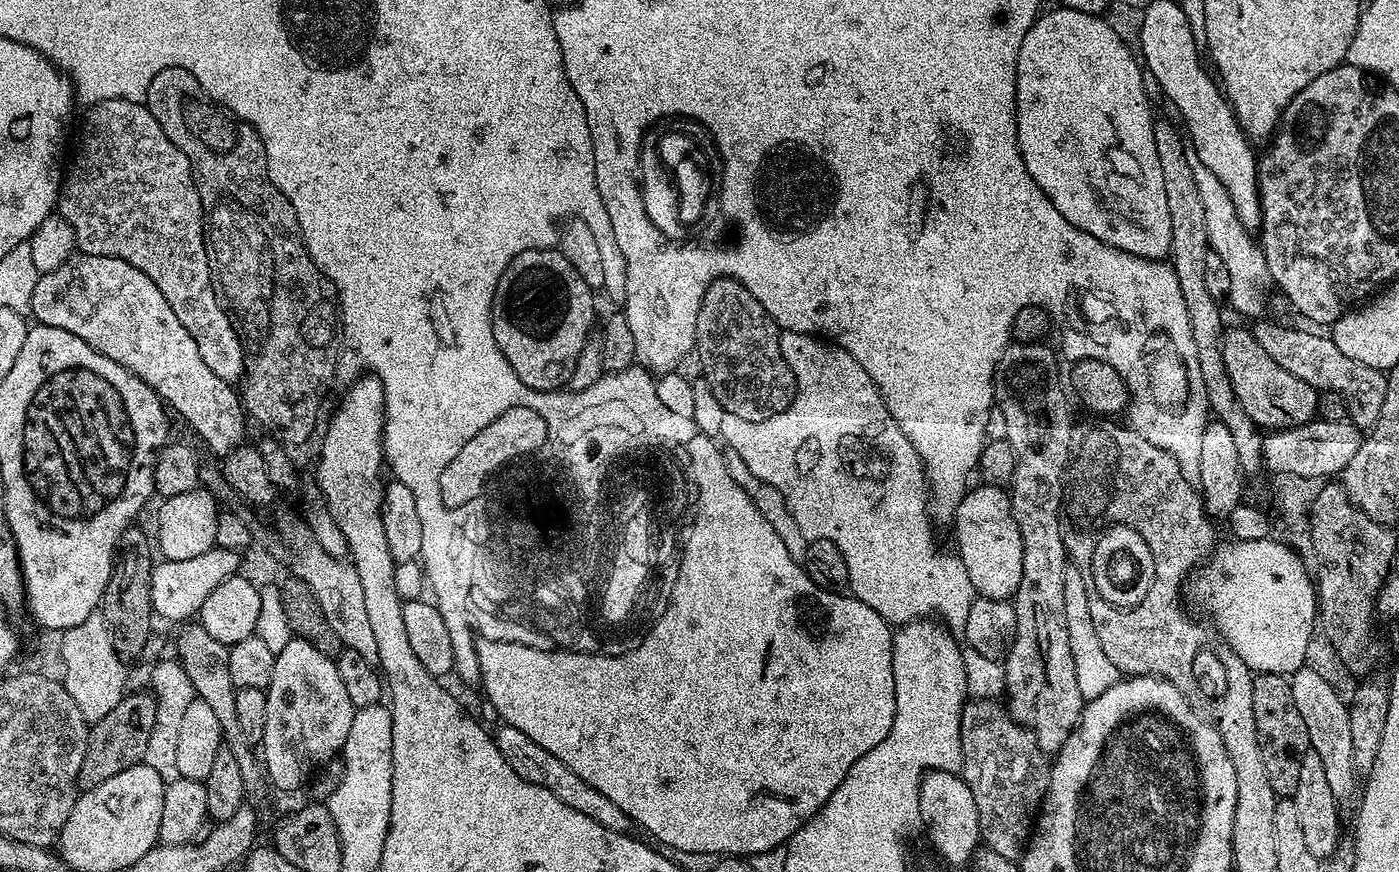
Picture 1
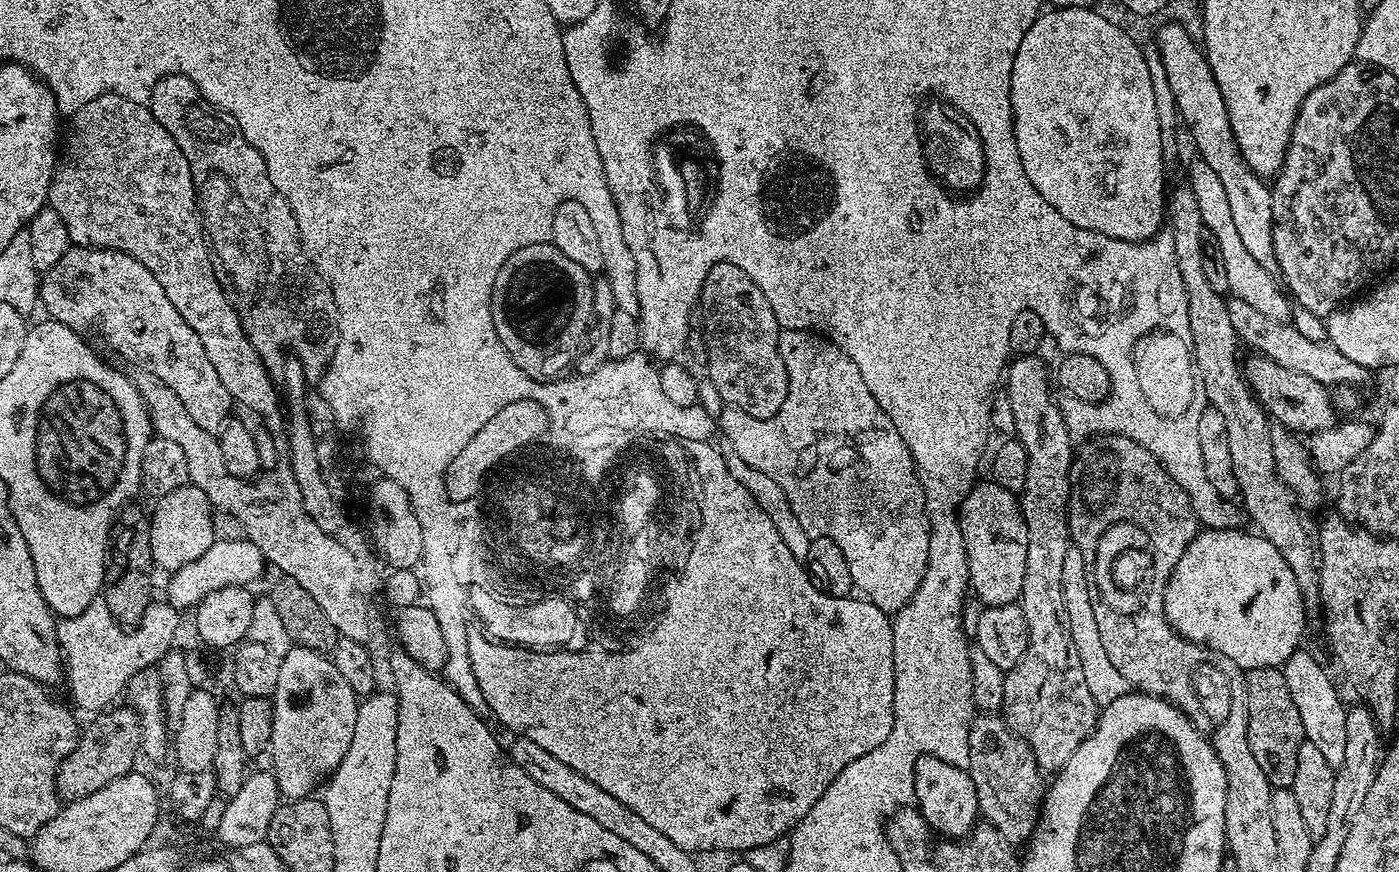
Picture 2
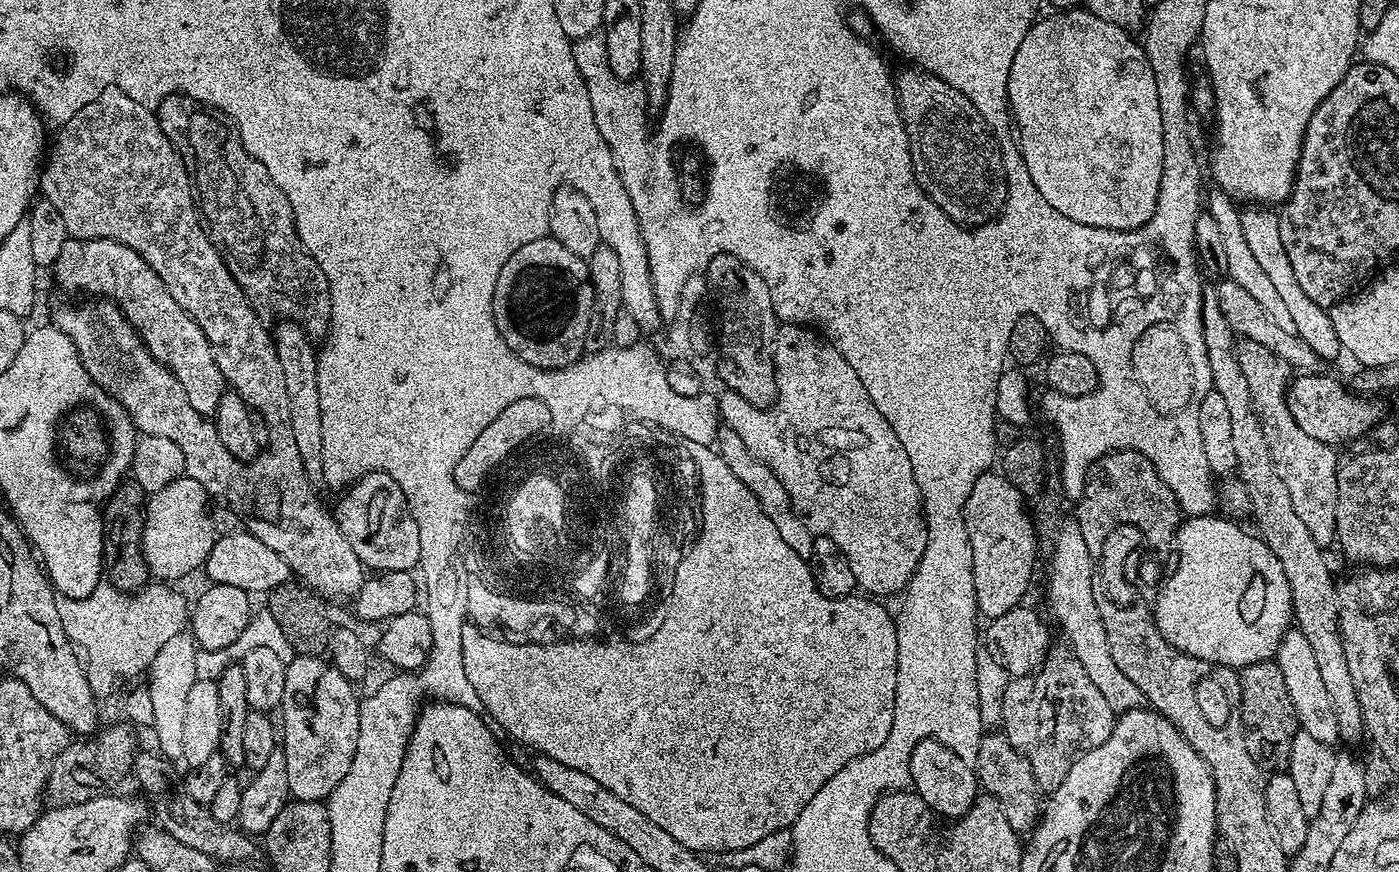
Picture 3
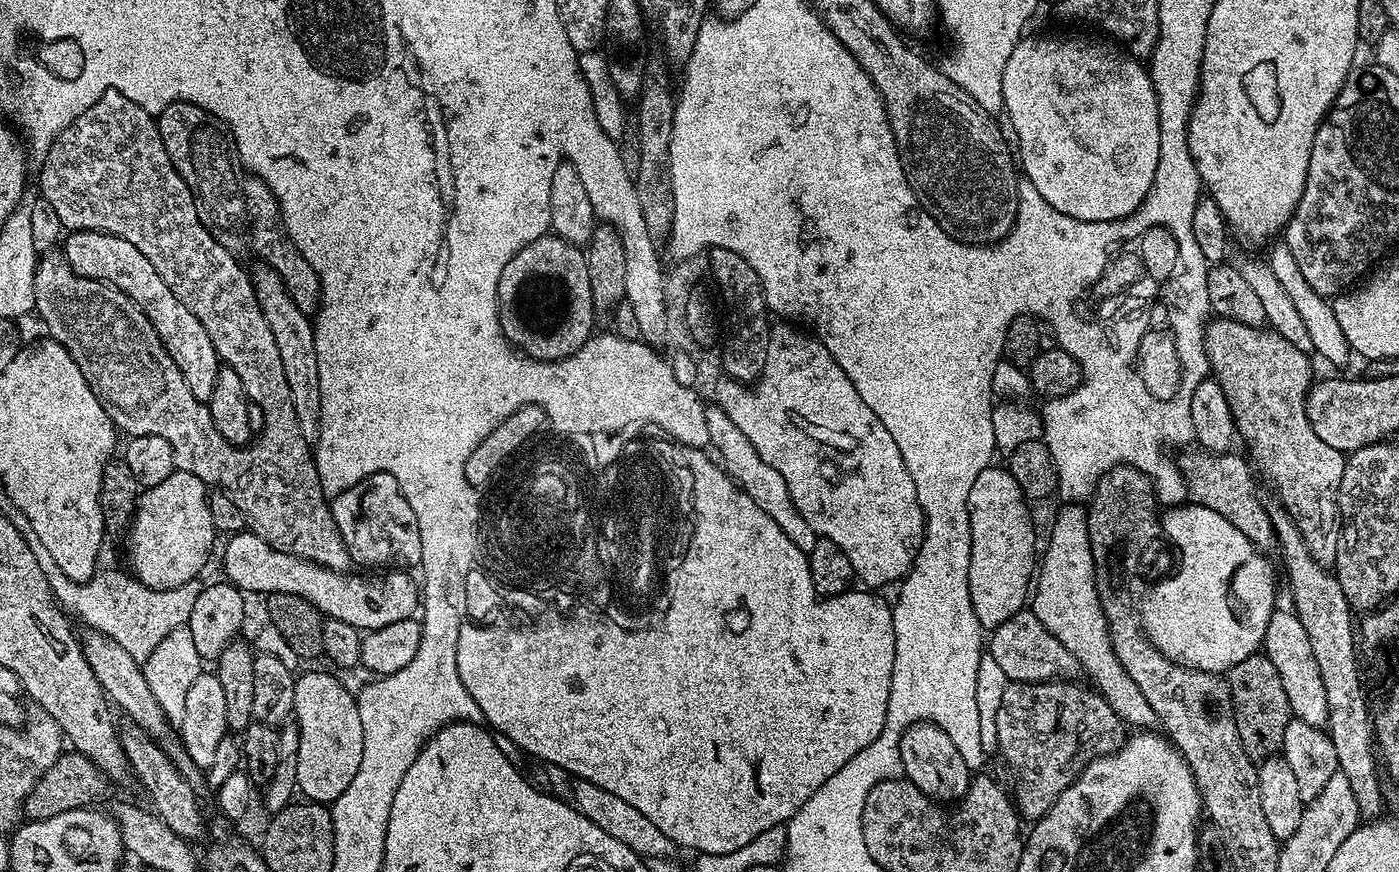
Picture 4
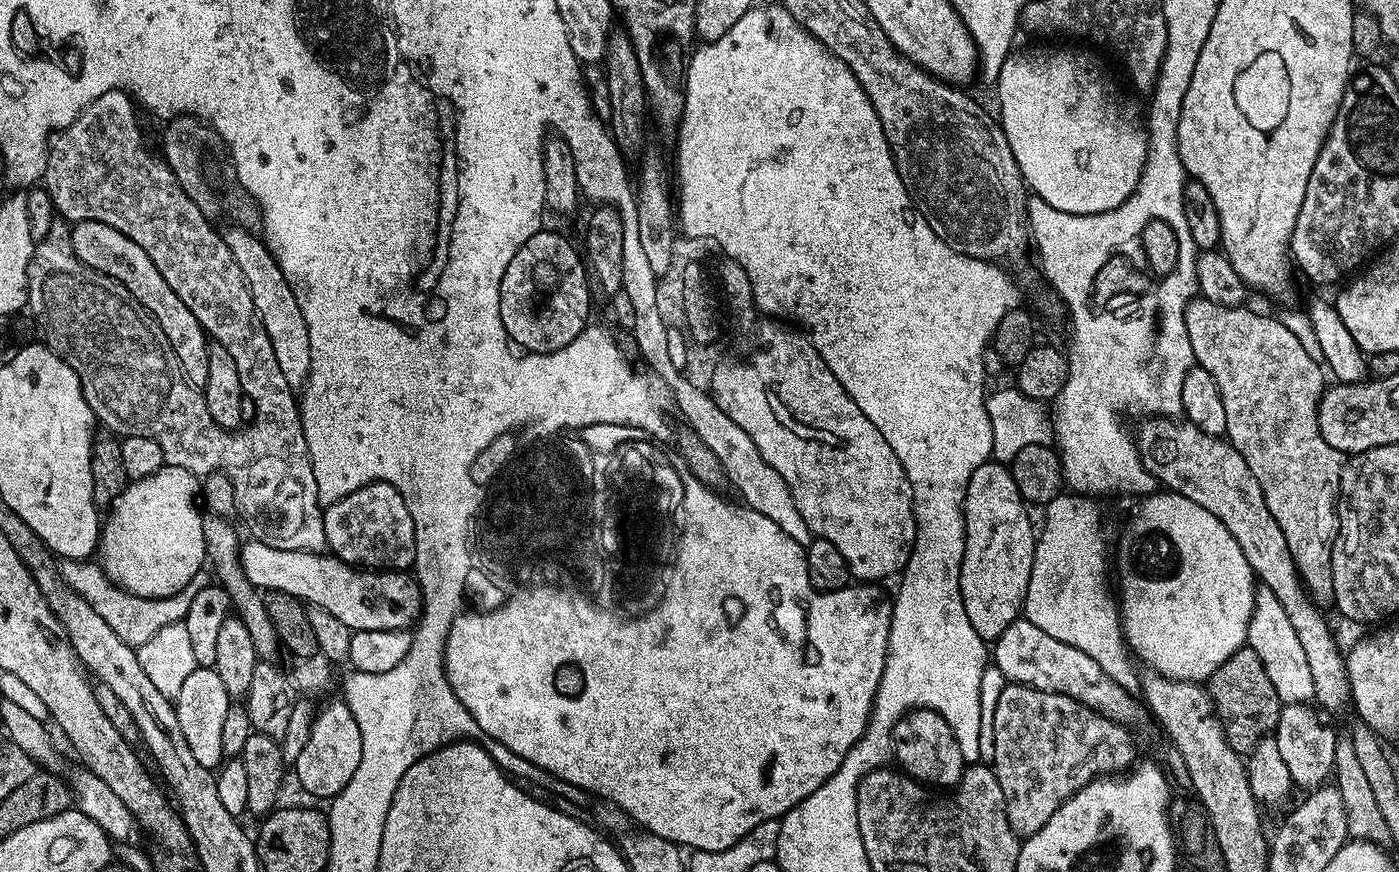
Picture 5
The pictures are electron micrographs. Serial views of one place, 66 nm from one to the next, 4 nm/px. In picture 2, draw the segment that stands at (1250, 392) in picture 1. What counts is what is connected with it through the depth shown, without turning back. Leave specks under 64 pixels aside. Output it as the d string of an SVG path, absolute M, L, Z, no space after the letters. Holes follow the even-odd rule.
M1259 354L1245 359L1242 367L1257 403L1279 427L1297 434L1311 434L1337 423L1338 415L1331 402L1329 385L1314 382L1314 378L1309 378L1307 374L1298 374L1298 370L1286 370L1286 366L1278 366L1278 362Z

